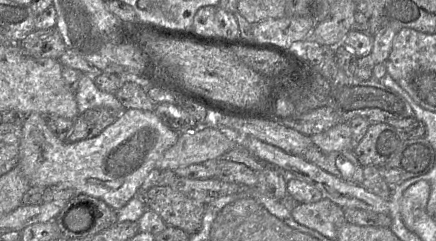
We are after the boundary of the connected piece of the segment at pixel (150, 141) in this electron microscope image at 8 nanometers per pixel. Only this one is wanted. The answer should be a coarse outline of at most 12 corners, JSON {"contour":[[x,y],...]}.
{"contour":[[127,109],[97,136],[60,140],[27,115],[30,187],[70,186],[115,211],[179,133]]}

